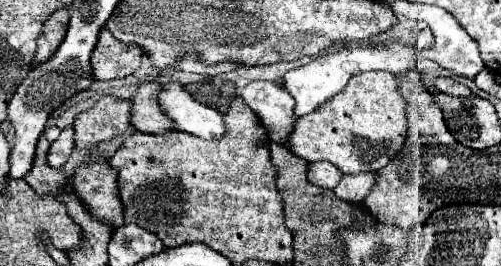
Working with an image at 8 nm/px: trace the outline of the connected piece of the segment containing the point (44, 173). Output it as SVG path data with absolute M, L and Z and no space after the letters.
M55 125L45 129L45 133L41 135L41 141L37 141L37 153L35 153L35 159L33 159L33 169L25 175L25 181L39 195L49 195L49 193L55 195L61 189L65 189L65 175L63 175L63 171L55 171L45 161L49 145L59 137L59 133L61 133L61 129L55 127Z

